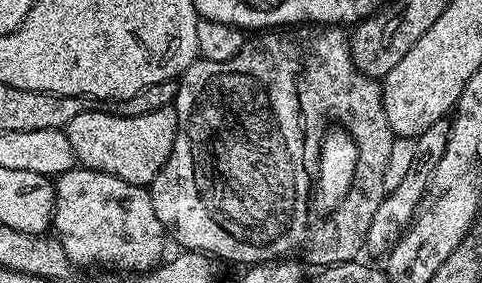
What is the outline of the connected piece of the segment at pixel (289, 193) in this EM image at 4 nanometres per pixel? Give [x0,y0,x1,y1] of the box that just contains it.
[148,23,395,267]

